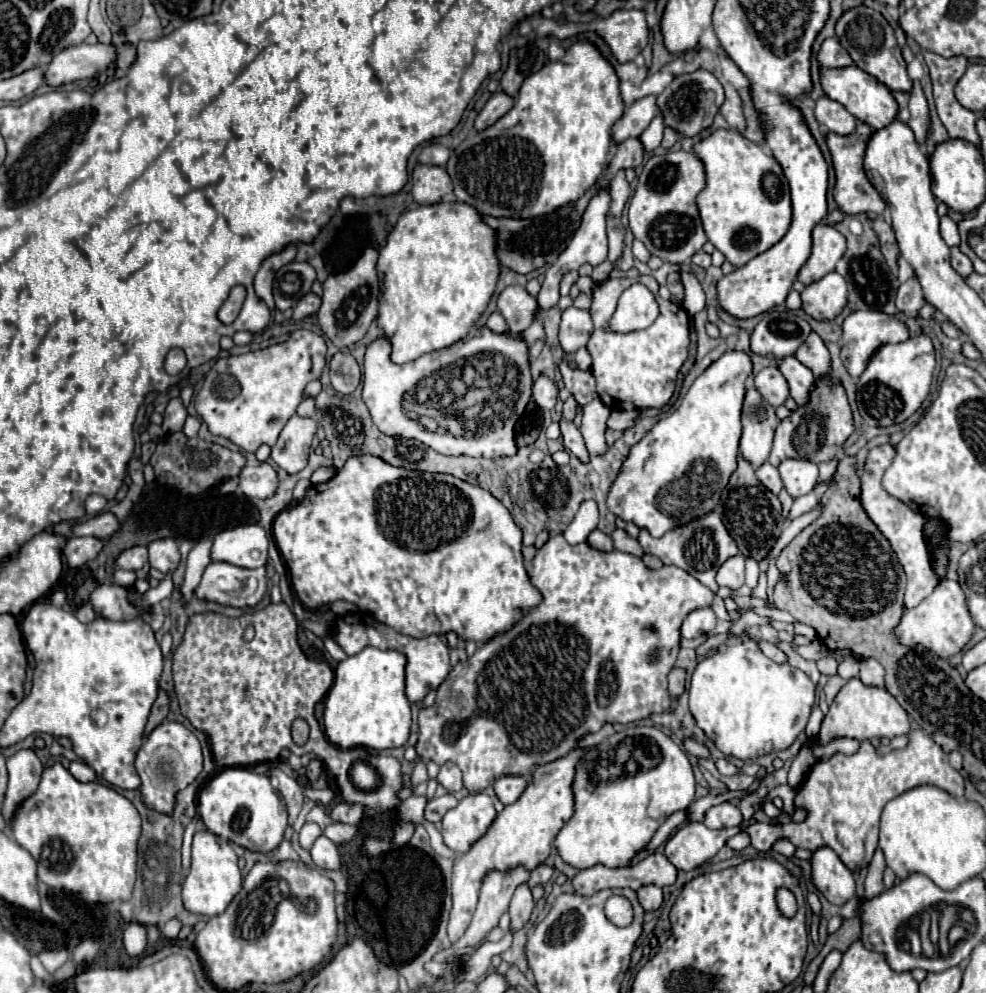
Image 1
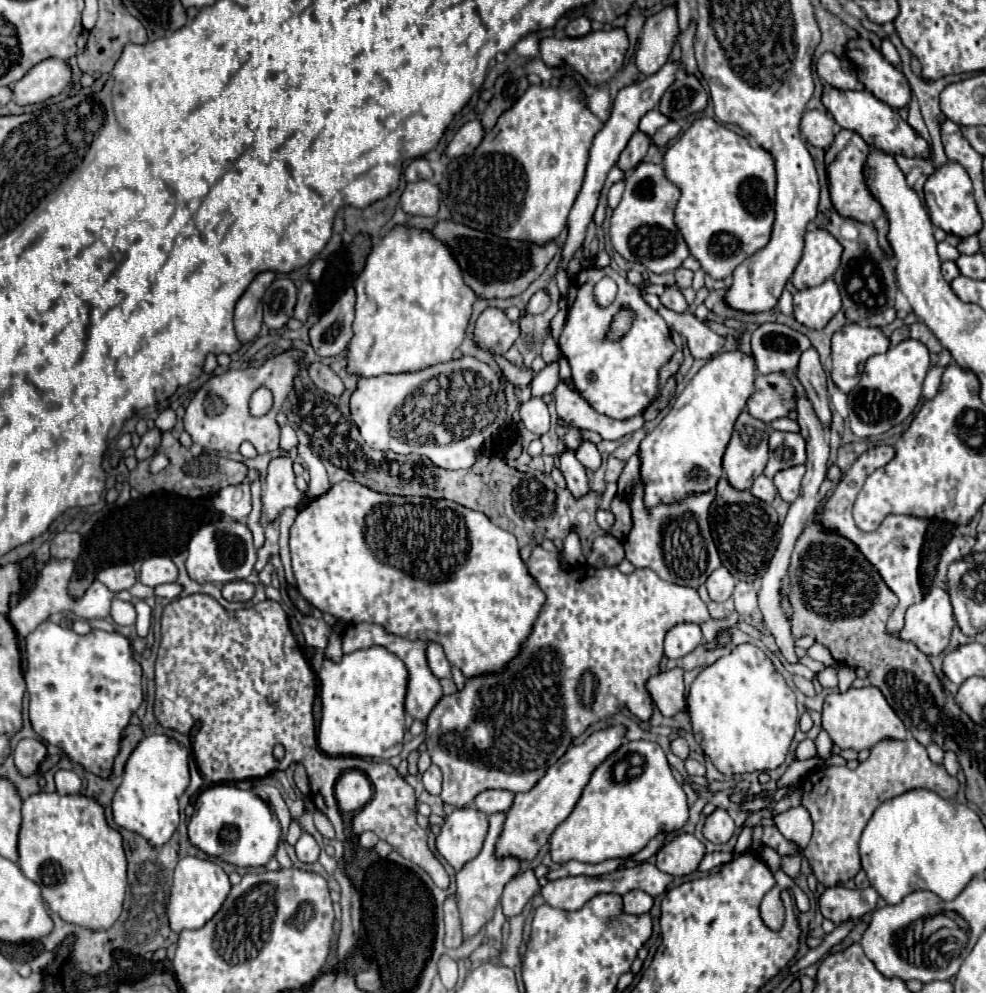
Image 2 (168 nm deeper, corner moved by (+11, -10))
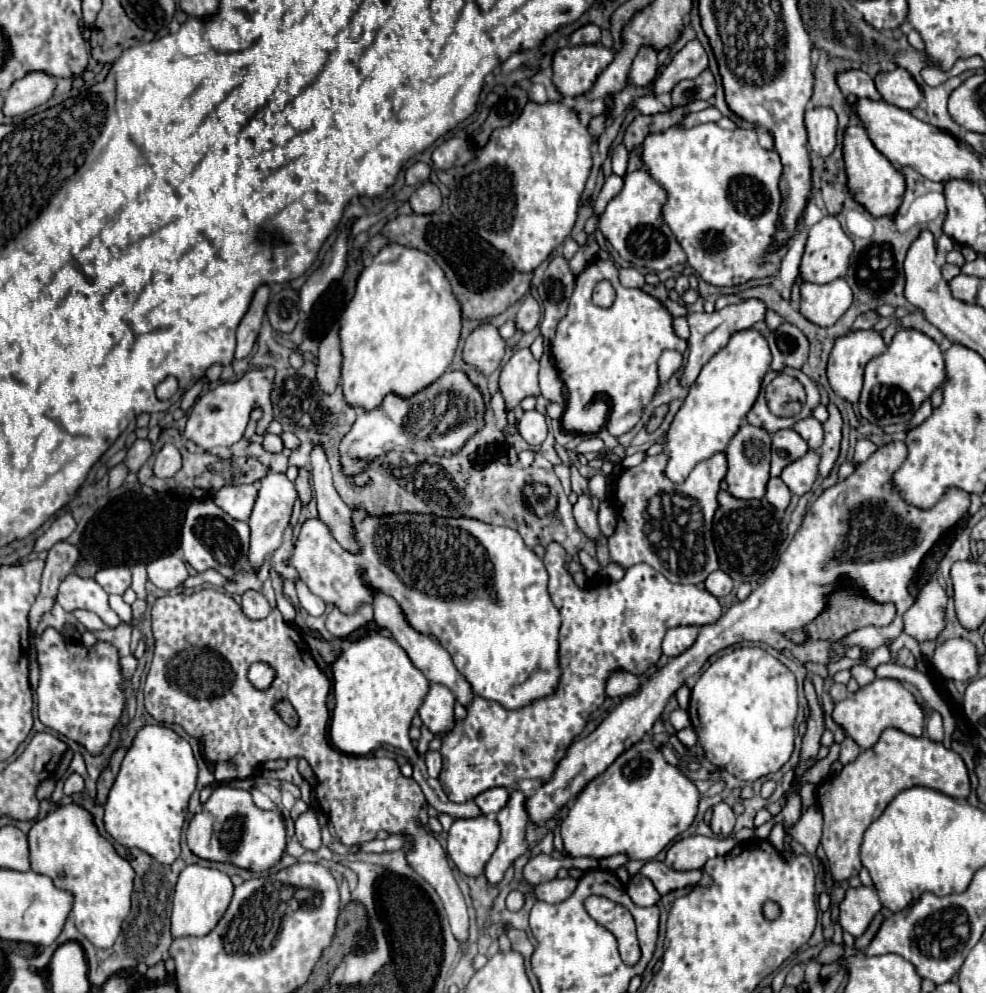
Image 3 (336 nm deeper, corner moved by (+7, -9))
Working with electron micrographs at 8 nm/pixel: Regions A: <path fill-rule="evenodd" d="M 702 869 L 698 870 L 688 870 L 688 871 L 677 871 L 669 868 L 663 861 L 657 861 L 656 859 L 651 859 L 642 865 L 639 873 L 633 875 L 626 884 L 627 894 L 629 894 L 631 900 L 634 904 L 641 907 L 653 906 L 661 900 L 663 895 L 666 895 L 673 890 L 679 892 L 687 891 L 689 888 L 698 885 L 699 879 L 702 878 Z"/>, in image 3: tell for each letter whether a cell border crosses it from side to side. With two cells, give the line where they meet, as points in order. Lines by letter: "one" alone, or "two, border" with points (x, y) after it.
A: two, border (639, 873), (652, 883), (661, 896)

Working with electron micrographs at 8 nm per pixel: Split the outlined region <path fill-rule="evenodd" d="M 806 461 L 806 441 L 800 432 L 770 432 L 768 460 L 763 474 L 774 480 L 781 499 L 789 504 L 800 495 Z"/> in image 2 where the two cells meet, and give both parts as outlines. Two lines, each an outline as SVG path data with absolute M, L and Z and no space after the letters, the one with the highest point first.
M772 430L768 440L768 460L763 470L765 476L774 478L783 469L804 465L807 461L806 441L800 432Z
M805 464L783 469L775 474L773 480L775 488L783 501L794 503L800 495L803 476L806 473Z

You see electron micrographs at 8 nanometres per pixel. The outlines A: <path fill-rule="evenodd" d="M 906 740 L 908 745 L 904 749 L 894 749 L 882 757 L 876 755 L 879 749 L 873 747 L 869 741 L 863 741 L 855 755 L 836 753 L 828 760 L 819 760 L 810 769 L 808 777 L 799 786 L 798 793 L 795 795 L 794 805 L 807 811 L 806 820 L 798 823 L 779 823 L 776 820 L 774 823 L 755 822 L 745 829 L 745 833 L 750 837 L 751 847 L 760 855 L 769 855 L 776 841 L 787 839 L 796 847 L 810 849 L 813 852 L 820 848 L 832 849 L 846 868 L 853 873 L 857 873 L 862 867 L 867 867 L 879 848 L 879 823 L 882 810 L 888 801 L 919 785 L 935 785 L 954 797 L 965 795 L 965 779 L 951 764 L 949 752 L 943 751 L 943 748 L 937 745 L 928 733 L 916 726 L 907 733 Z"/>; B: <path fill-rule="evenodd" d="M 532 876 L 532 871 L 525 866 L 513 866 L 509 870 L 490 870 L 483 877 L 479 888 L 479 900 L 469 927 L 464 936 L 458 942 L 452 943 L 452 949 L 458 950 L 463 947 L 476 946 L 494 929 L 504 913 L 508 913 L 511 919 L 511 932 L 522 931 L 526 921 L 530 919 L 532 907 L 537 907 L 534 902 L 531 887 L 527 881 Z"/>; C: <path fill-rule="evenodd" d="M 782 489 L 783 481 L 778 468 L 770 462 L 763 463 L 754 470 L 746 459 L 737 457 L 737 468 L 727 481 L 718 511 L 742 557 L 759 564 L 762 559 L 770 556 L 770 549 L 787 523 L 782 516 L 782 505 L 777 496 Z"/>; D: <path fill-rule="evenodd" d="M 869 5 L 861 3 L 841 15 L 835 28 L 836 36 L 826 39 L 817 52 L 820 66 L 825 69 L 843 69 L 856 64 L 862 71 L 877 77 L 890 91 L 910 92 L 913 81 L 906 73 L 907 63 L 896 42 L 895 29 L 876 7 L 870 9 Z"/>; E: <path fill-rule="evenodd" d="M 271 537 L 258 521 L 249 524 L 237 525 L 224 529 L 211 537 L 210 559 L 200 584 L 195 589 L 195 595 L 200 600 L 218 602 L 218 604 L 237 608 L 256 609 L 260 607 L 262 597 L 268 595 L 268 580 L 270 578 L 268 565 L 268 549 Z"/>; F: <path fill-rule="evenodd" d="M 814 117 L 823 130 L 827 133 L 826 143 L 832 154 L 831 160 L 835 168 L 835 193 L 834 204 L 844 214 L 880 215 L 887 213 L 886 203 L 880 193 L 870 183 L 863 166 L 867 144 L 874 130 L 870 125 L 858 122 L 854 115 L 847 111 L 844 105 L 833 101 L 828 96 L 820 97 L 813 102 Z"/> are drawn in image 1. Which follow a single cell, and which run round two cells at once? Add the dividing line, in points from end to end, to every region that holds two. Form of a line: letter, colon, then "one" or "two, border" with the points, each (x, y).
A: one
B: two, border (526, 882), (522, 882), (514, 890), (509, 901), (508, 911)
C: two, border (755, 470), (755, 476), (776, 495)
D: two, border (837, 35), (841, 46), (849, 54), (854, 64)
E: two, border (211, 562), (224, 561), (245, 568), (267, 567)
F: two, border (859, 122), (849, 134), (842, 135), (832, 132), (827, 134)

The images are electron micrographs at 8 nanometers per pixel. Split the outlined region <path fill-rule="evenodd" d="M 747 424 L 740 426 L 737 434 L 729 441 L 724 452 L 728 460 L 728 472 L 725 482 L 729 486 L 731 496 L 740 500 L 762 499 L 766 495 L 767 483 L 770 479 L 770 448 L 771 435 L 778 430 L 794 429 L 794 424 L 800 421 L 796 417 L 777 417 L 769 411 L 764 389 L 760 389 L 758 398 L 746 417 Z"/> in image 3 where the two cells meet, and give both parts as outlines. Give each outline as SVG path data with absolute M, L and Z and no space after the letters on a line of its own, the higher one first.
M760 389L758 398L749 410L746 421L751 426L762 428L765 432L773 435L778 430L794 429L794 424L800 421L799 416L796 417L777 417L769 411L766 403L764 389Z
M751 424L740 426L737 434L729 441L724 452L728 460L728 472L725 482L729 486L731 496L740 500L762 499L766 495L767 483L770 479L771 435L762 428Z

